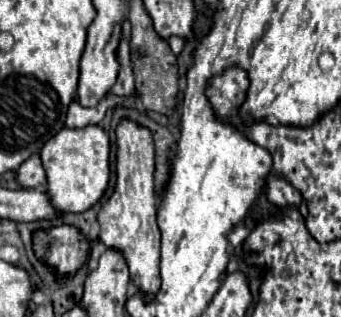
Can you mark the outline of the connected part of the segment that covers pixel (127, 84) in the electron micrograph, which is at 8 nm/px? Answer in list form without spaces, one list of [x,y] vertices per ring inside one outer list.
[[[125,20],[123,22],[123,40],[119,44],[119,76],[117,76],[117,82],[115,86],[111,88],[113,94],[117,96],[133,96],[133,76],[131,76],[131,62],[127,60],[129,56],[129,32],[131,32],[131,26],[129,22]]]

